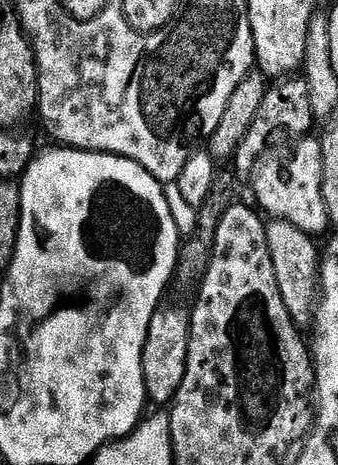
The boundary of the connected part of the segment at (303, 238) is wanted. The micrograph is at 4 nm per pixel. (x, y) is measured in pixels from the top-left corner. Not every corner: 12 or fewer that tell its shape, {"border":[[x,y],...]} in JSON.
{"border":[[275,218],[265,236],[283,304],[308,327],[319,294],[314,235]]}

